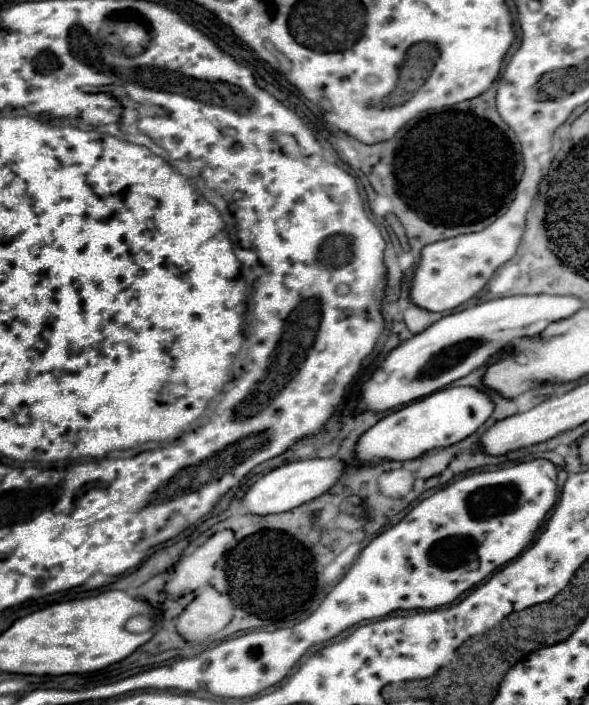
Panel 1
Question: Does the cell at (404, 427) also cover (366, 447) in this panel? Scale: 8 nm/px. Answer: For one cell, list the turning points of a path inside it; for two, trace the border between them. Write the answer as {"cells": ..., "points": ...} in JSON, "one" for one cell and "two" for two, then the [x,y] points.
{"cells":"one","points":[[385,439]]}

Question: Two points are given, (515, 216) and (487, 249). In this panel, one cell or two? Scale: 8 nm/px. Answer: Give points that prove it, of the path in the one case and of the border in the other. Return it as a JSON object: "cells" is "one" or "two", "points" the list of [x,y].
{"cells":"one","points":[[487,239]]}

